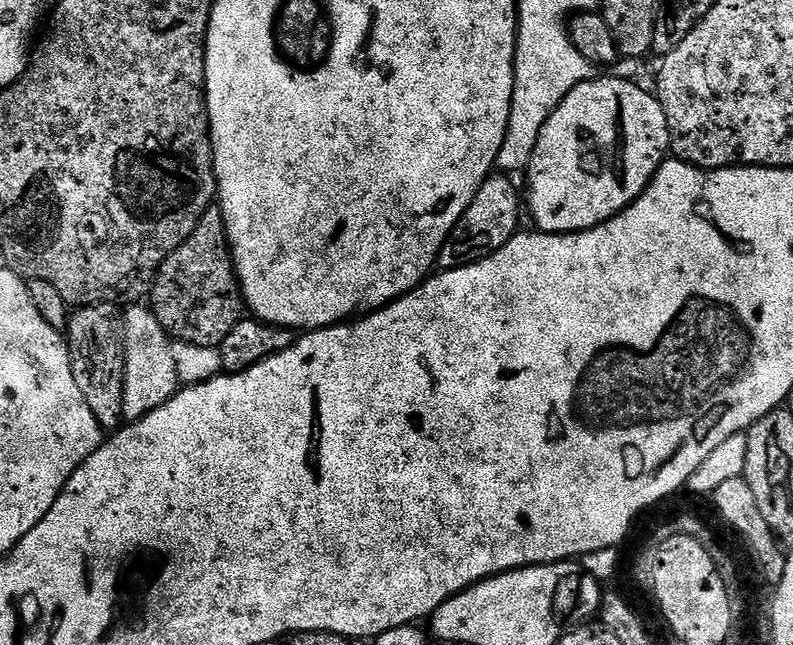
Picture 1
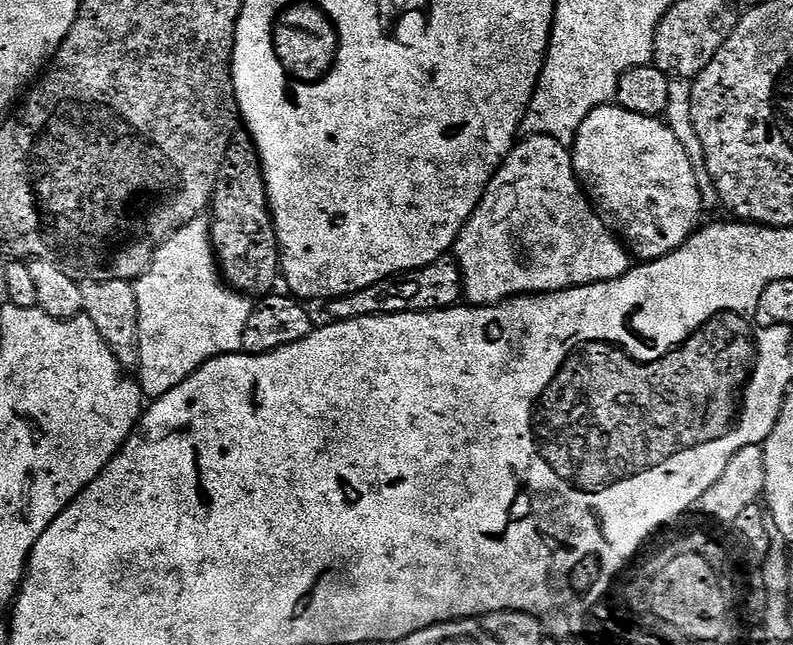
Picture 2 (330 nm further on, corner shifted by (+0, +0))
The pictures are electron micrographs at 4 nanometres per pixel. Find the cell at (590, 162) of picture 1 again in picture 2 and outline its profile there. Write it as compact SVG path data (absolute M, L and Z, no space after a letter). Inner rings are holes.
M615 102L603 104L591 112L586 122L582 122L570 145L570 151L576 177L588 193L588 199L605 217L613 216L620 223L619 231L623 239L633 249L636 247L641 252L641 257L664 256L665 253L680 248L697 231L701 223L697 165L688 157L684 145L663 119L621 108Z

